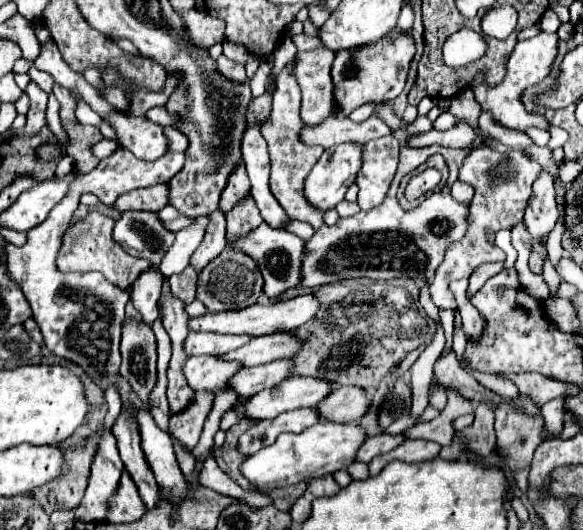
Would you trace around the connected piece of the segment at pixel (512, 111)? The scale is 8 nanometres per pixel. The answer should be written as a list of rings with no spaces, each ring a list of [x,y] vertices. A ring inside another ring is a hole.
[[[540,32],[538,36],[518,42],[510,54],[510,62],[508,62],[508,72],[502,80],[502,84],[498,86],[472,86],[470,90],[474,92],[474,100],[480,104],[482,112],[490,112],[492,118],[504,126],[504,128],[512,128],[512,130],[528,130],[528,128],[540,128],[540,130],[548,130],[550,122],[546,120],[544,114],[532,114],[526,110],[526,106],[522,104],[522,92],[530,86],[540,84],[552,70],[552,64],[558,56],[558,34],[546,34]]]

